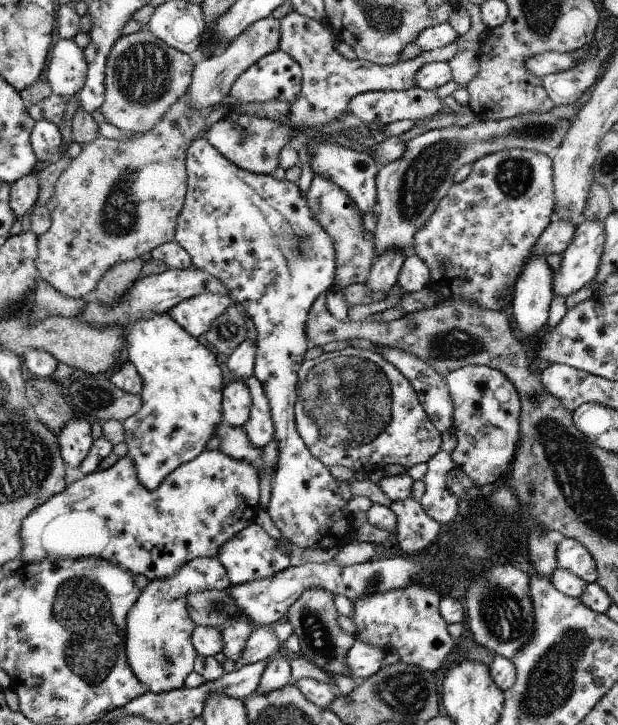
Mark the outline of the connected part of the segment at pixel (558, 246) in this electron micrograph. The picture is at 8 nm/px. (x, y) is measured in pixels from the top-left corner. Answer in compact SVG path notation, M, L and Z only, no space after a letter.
M554 217L542 236L538 238L538 242L534 244L532 254L540 254L540 256L562 254L572 244L577 226L578 224L574 222L564 222Z

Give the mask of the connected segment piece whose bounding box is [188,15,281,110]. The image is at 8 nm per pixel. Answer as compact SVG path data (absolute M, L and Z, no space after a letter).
M270 15L262 20L257 20L250 28L246 28L223 51L210 55L203 62L197 64L193 70L193 82L188 89L188 94L193 99L194 110L204 110L204 108L210 108L210 106L218 106L226 96L229 96L232 84L252 64L279 48L280 38L281 22Z

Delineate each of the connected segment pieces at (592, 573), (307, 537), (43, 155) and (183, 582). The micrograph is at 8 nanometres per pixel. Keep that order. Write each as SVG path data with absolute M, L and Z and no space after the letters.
M564 537L556 547L557 566L576 574L584 582L595 583L598 570L590 550L574 538Z
M198 137L196 141L188 148L188 159L186 160L186 170L189 170L189 194L186 197L184 210L180 214L180 224L177 225L175 241L178 242L186 252L188 252L192 265L201 271L221 279L222 284L228 288L229 296L235 304L243 306L243 310L248 314L249 318L254 322L256 327L256 358L253 375L260 380L265 388L268 402L273 412L273 422L276 426L276 436L273 440L278 440L278 458L277 465L273 471L273 480L271 481L271 497L267 508L267 512L272 522L281 532L283 541L290 545L299 546L300 548L311 548L312 550L320 548L320 550L328 550L336 545L343 545L355 539L356 530L353 527L353 515L348 510L348 501L345 501L340 493L339 482L334 480L334 476L330 474L327 466L313 454L306 446L305 441L297 431L296 423L296 404L297 404L297 387L300 382L300 370L304 364L304 354L309 349L307 335L307 323L309 322L309 312L313 308L313 302L317 300L322 292L327 292L332 288L334 282L334 270L336 270L336 250L334 250L334 242L332 238L322 230L322 226L318 224L317 217L313 213L312 207L308 203L308 198L302 194L301 187L286 180L278 180L274 175L257 175L247 170L242 170L236 166L230 159L209 142L209 139Z
M44 119L36 121L36 128L32 132L32 145L40 162L57 159L62 148L62 136L58 125Z
M198 557L178 570L172 578L151 580L141 590L142 602L138 602L138 606L134 606L134 614L130 614L129 665L134 666L134 674L150 693L169 693L184 687L184 680L192 672L194 660L197 660L192 639L197 625L190 618L186 596L229 587L228 571L222 566L221 559Z

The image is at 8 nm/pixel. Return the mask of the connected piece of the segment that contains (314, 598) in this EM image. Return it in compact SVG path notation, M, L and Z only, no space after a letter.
M322 589L305 590L299 599L290 605L286 616L299 638L303 654L309 661L331 675L350 676L346 666L346 654L349 654L350 648L355 643L355 635L342 632L338 626L336 620L339 612L334 607L334 595L331 592Z

